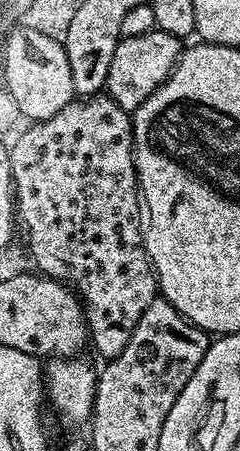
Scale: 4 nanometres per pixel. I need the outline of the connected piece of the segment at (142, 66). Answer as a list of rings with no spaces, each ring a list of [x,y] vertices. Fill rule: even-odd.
[[[156,29],[138,36],[124,36],[118,41],[115,55],[111,57],[109,70],[108,94],[127,112],[136,111],[155,89],[159,89],[169,80],[169,75],[177,66],[183,50],[182,40],[176,39],[171,33]]]

